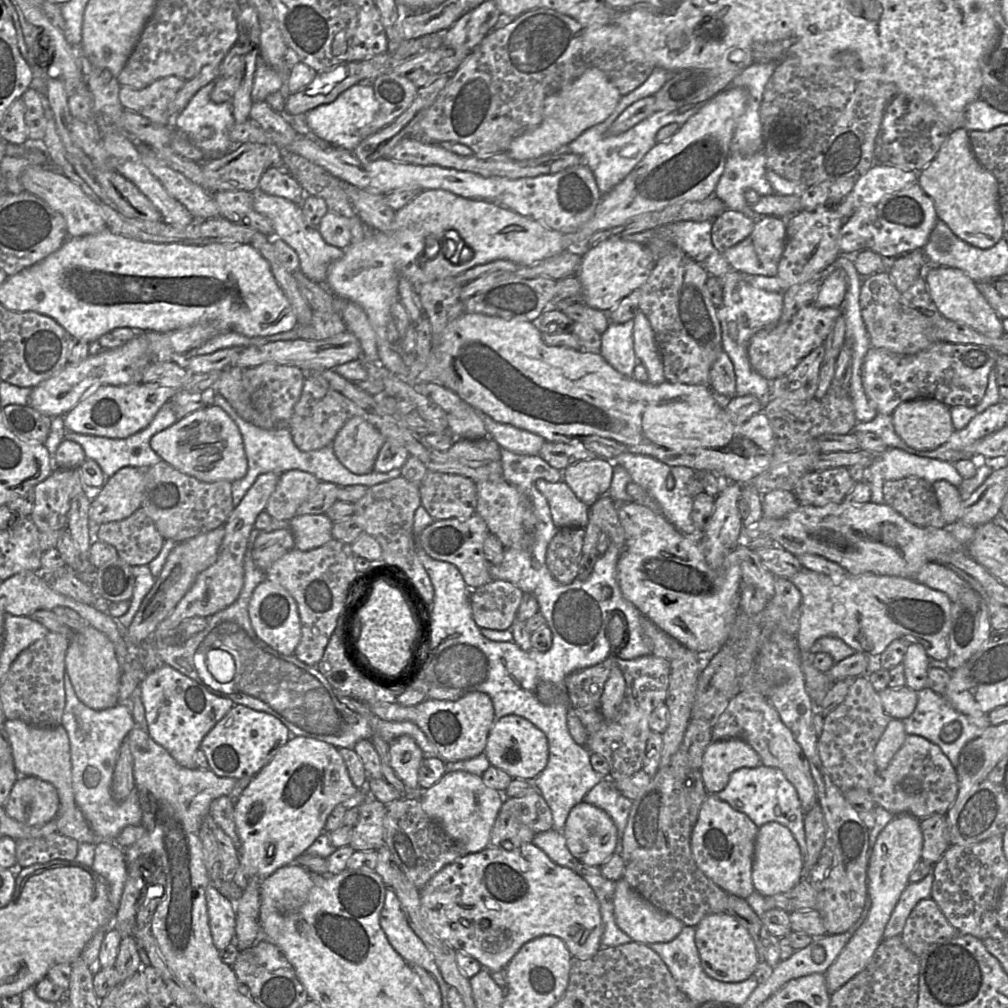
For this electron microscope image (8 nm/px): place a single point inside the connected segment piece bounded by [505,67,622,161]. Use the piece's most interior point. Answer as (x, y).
(587, 101)

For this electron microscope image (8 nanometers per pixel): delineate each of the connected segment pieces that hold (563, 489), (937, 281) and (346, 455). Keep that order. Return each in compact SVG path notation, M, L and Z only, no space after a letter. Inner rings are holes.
M536 481L537 489L547 499L552 520L557 528L581 527L588 523L589 506L579 500L564 481Z
M929 264L925 280L929 293L943 316L963 322L988 337L997 338L1003 334L1002 318L979 291L977 283L962 270Z
M358 415L349 416L332 441L335 456L357 475L373 471L377 455L385 442L381 432Z

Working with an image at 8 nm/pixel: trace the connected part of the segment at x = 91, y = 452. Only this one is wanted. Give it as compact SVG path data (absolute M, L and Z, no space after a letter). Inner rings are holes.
M167 402L158 411L151 423L143 430L124 439L97 437L91 435L66 432L64 439L79 444L86 456L86 459L95 461L102 470L105 478L110 478L117 471L124 467L133 467L138 469L147 469L161 461L158 454L151 448L151 438L157 433L169 428L177 422L177 416L170 402Z

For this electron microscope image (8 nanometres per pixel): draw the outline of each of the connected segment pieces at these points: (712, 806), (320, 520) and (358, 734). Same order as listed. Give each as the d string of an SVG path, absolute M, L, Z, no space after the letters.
M707 794L691 831L691 852L699 869L724 892L744 900L754 892L752 865L758 829L746 814Z
M324 514L296 515L289 521L295 546L300 551L319 548L333 539L332 520Z
M253 528L249 535L248 547L243 560L244 583L235 602L207 617L205 629L183 645L169 646L162 641L150 641L157 642L153 644L152 648L156 648L164 664L196 681L212 694L230 699L234 704L275 716L289 729L290 738L292 736L303 736L329 743L337 749L353 749L358 741L370 740L374 735L380 736L388 744L399 736L408 735L413 738L425 757L425 741L428 741L428 738L416 724L408 721L390 722L380 719L375 714L362 716L353 712L339 701L333 688L317 670L316 666L309 666L299 661L294 654L290 656L282 655L258 638L250 623L248 605L255 588L266 579L265 573L253 569L251 563L253 559L250 557L253 543L259 533L260 531Z

